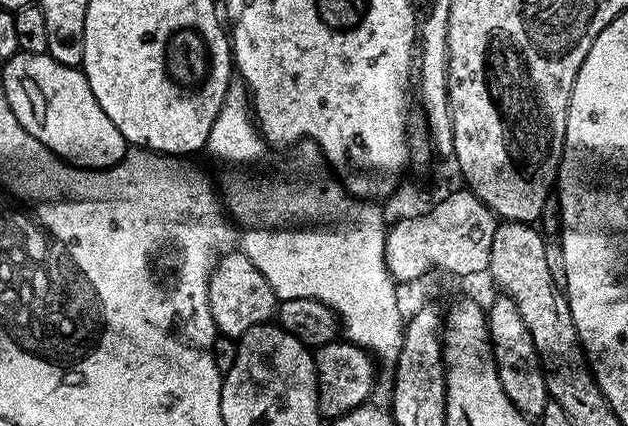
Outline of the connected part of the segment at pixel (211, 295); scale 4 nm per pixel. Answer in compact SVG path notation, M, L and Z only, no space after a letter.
M241 250L229 252L218 260L216 268L209 276L207 300L218 333L234 338L239 338L255 326L270 323L279 307L275 290L271 290L271 282L263 278L255 262L251 262Z

